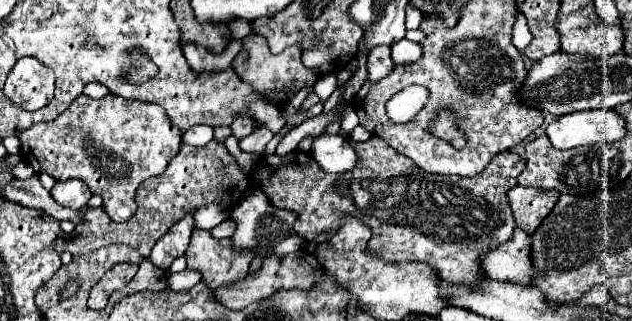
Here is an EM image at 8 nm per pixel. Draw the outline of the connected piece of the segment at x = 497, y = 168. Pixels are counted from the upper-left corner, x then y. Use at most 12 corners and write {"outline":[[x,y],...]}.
{"outline":[[380,137],[324,173],[290,153],[262,189],[308,243],[344,215],[386,261],[478,285],[516,223],[514,151],[476,177],[422,171]]}

